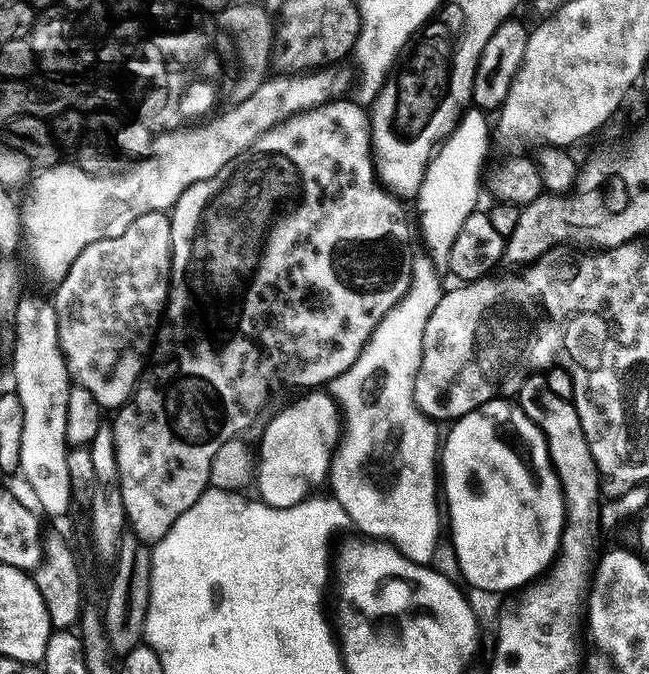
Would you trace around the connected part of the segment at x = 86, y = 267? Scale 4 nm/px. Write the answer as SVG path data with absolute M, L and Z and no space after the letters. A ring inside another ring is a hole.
M164 210L142 214L134 222L130 222L130 226L122 230L122 234L114 238L102 238L86 246L86 250L82 250L82 254L74 258L66 278L55 285L56 325L64 365L68 367L71 383L90 390L101 409L118 410L131 398L153 351L158 329L166 312L168 289L173 277L173 223L171 215Z

